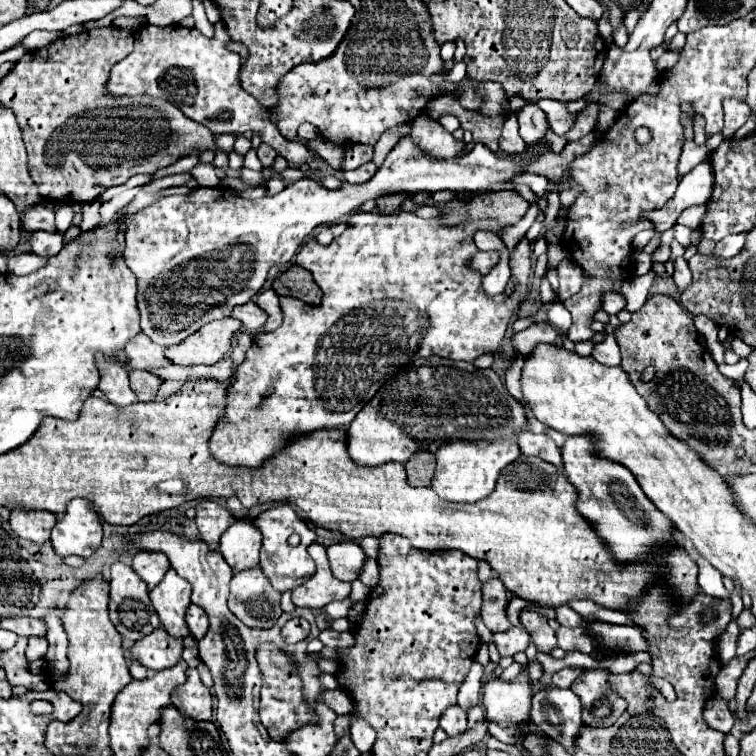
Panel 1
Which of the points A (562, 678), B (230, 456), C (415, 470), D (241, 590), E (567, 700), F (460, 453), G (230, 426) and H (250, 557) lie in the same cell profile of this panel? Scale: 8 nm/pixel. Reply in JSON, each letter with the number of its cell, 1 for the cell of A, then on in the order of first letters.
{"A":1,"B":2,"C":3,"D":4,"E":5,"F":6,"G":2,"H":7}

